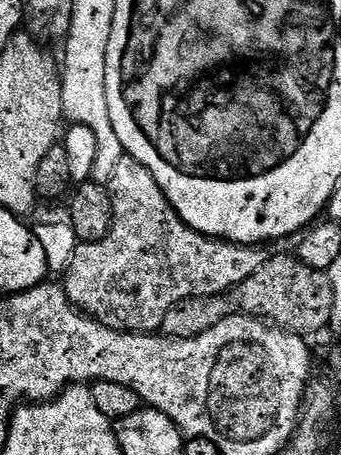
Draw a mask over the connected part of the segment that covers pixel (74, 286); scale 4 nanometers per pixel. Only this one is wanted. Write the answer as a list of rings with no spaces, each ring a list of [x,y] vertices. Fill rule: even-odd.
[[[124,154],[113,169],[113,177],[105,184],[113,201],[113,225],[111,231],[96,243],[79,243],[67,270],[62,272],[61,285],[74,307],[84,315],[96,319],[114,331],[138,331],[155,333],[165,321],[165,313],[189,297],[220,295],[244,283],[269,258],[262,246],[245,243],[228,243],[214,239],[193,229],[173,209],[165,197],[161,185],[132,155]]]

